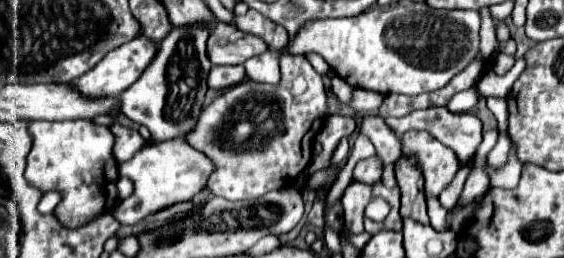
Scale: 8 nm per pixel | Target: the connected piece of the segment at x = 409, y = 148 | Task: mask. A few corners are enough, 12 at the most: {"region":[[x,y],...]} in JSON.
{"region":[[409,130],[403,154],[415,156],[425,194],[439,192],[459,170],[455,154],[427,132]]}

